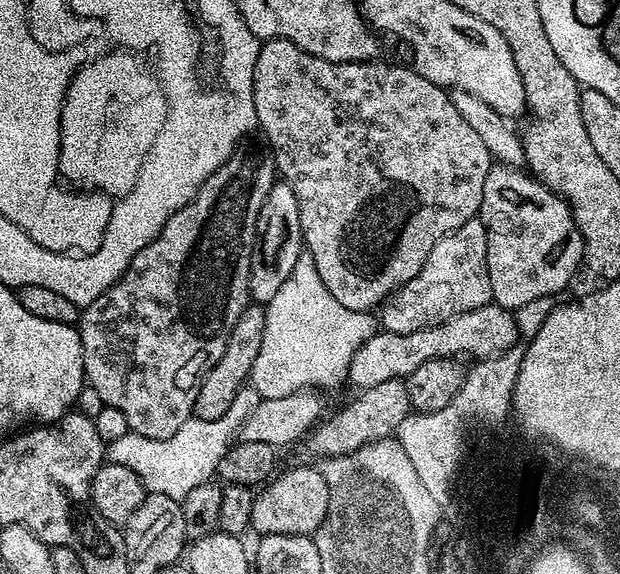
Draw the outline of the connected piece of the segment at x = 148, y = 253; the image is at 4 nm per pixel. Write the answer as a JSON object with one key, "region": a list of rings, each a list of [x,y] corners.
{"region":[[[244,150],[231,154],[222,165],[204,181],[199,192],[192,196],[190,204],[186,204],[180,210],[166,220],[159,236],[126,268],[126,272],[113,284],[98,300],[83,307],[78,329],[80,343],[82,344],[82,360],[84,361],[84,377],[87,385],[104,401],[105,407],[110,411],[117,410],[124,417],[124,422],[129,431],[138,436],[148,436],[150,440],[166,440],[174,436],[174,432],[182,427],[182,424],[193,417],[192,409],[198,396],[198,388],[204,377],[218,364],[222,352],[226,352],[226,340],[230,340],[230,332],[234,332],[234,324],[238,324],[238,316],[250,304],[248,293],[248,281],[250,280],[250,260],[252,259],[252,245],[256,239],[256,225],[258,224],[258,212],[262,212],[262,204],[266,200],[266,192],[270,192],[273,182],[277,181],[278,171],[271,153],[260,150]]]}

